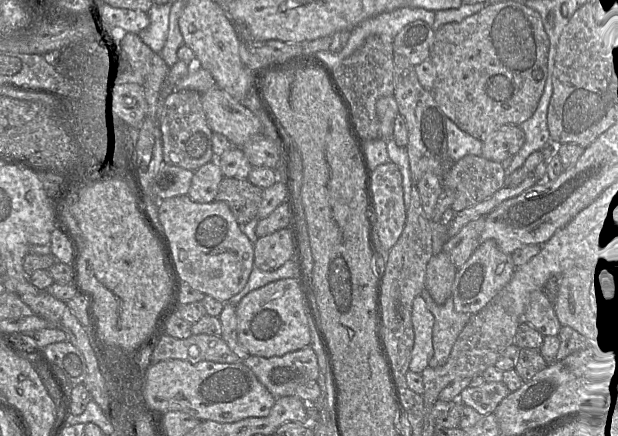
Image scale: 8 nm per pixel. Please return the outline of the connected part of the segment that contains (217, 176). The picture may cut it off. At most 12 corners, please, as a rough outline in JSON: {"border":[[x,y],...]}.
{"border":[[213,160],[194,172],[187,195],[213,202],[223,174]]}

